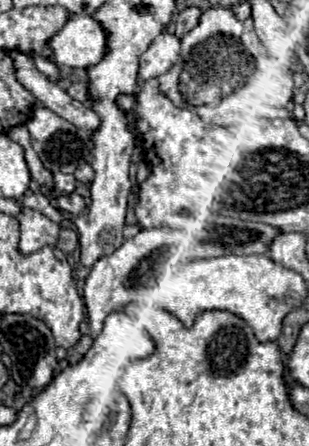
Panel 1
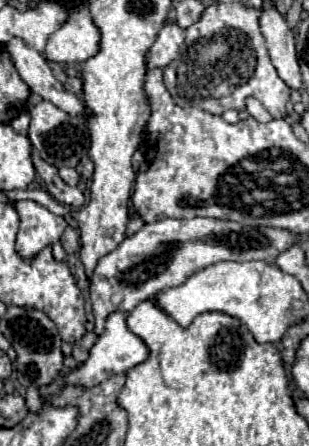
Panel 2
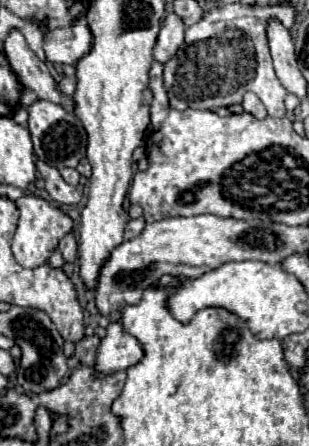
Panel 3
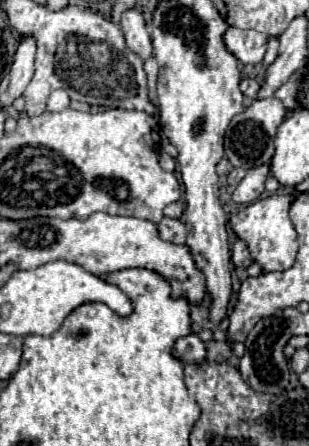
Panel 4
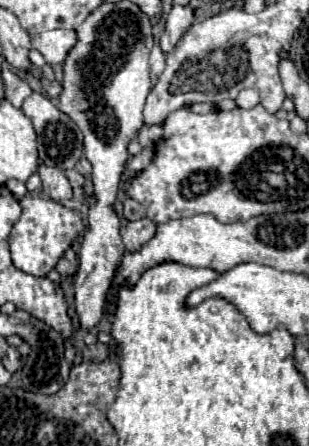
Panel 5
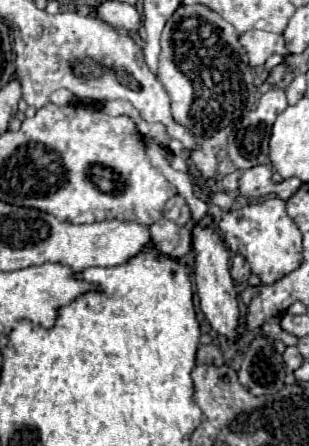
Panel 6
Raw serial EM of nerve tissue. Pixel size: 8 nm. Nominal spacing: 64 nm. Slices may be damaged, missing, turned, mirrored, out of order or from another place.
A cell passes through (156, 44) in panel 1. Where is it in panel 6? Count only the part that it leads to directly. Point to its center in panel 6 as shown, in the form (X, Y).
(122, 16)

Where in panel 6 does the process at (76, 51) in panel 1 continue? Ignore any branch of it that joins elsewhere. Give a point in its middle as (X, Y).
(258, 45)

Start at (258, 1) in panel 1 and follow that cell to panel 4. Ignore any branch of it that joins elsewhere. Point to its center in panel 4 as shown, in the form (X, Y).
(13, 85)

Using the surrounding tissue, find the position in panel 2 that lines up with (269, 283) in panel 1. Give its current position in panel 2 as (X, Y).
(266, 289)

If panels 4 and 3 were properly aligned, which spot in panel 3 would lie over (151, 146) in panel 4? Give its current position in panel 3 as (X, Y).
(157, 146)

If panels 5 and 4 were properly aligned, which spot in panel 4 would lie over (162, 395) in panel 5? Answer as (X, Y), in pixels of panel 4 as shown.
(146, 395)

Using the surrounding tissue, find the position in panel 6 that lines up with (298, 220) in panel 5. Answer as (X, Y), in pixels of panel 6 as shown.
(10, 220)

